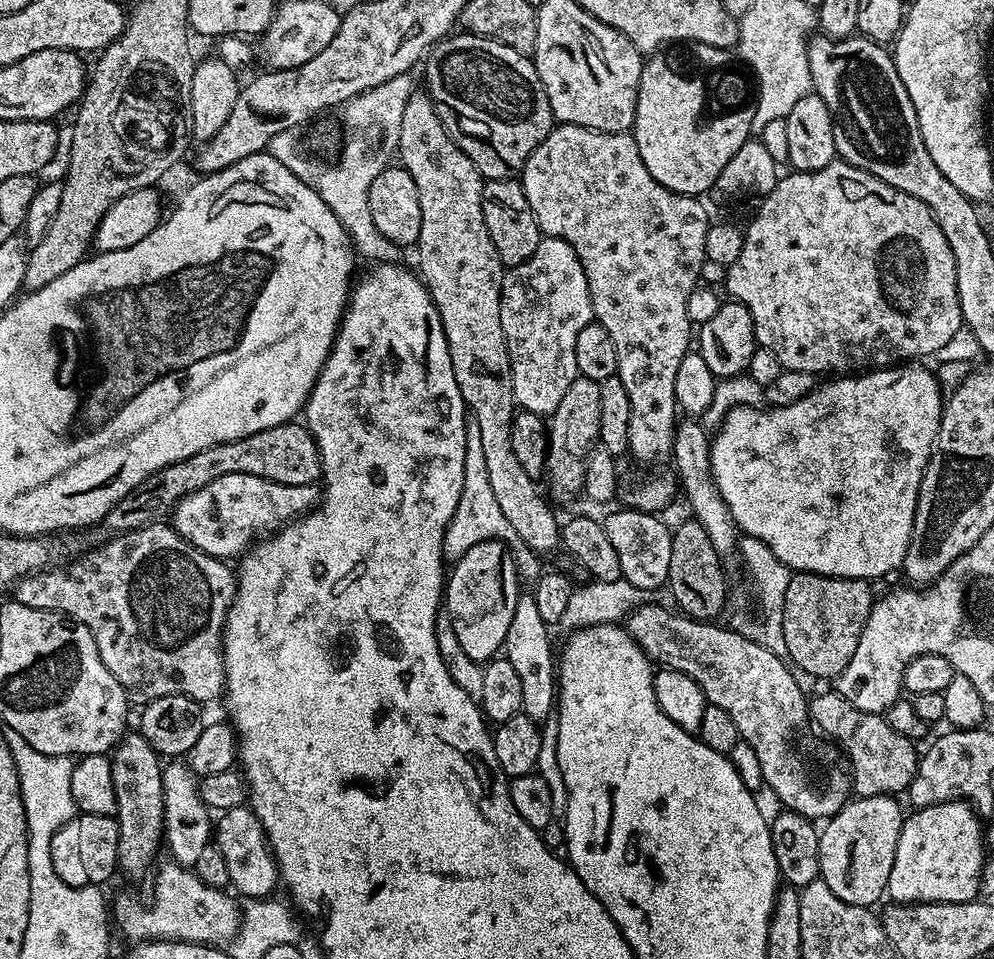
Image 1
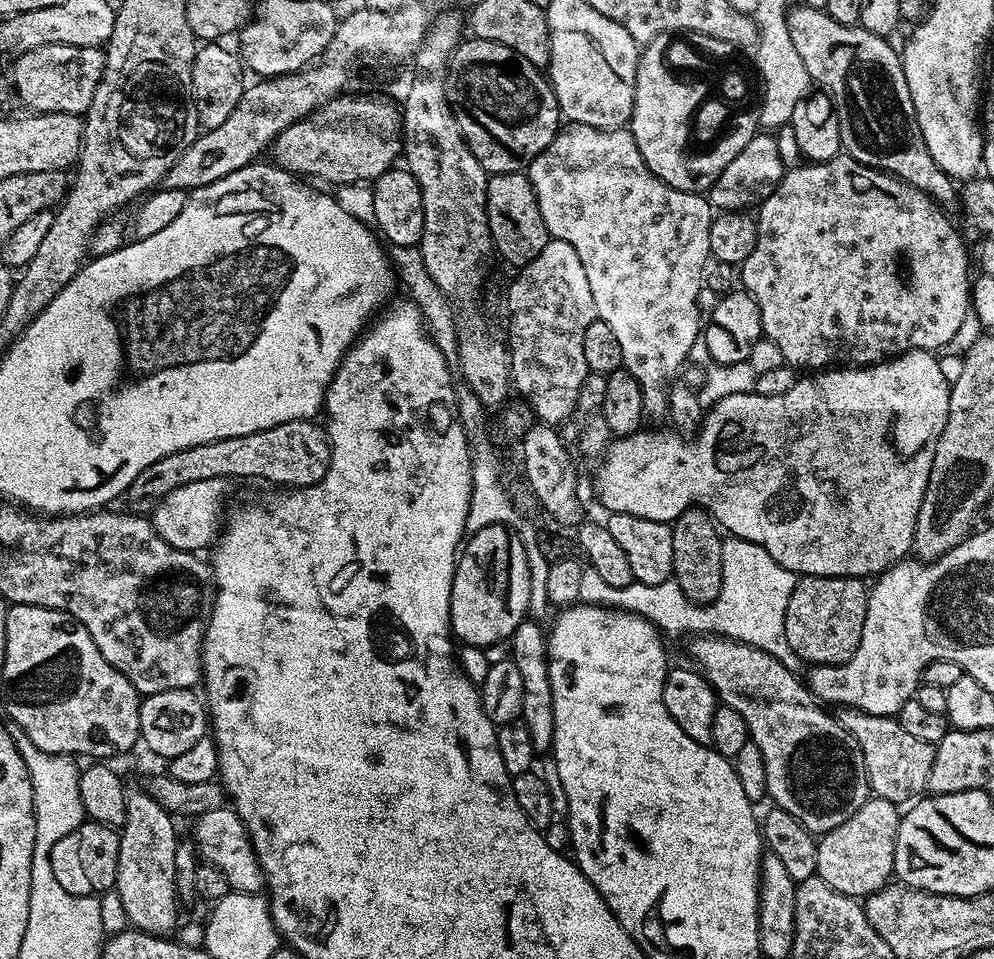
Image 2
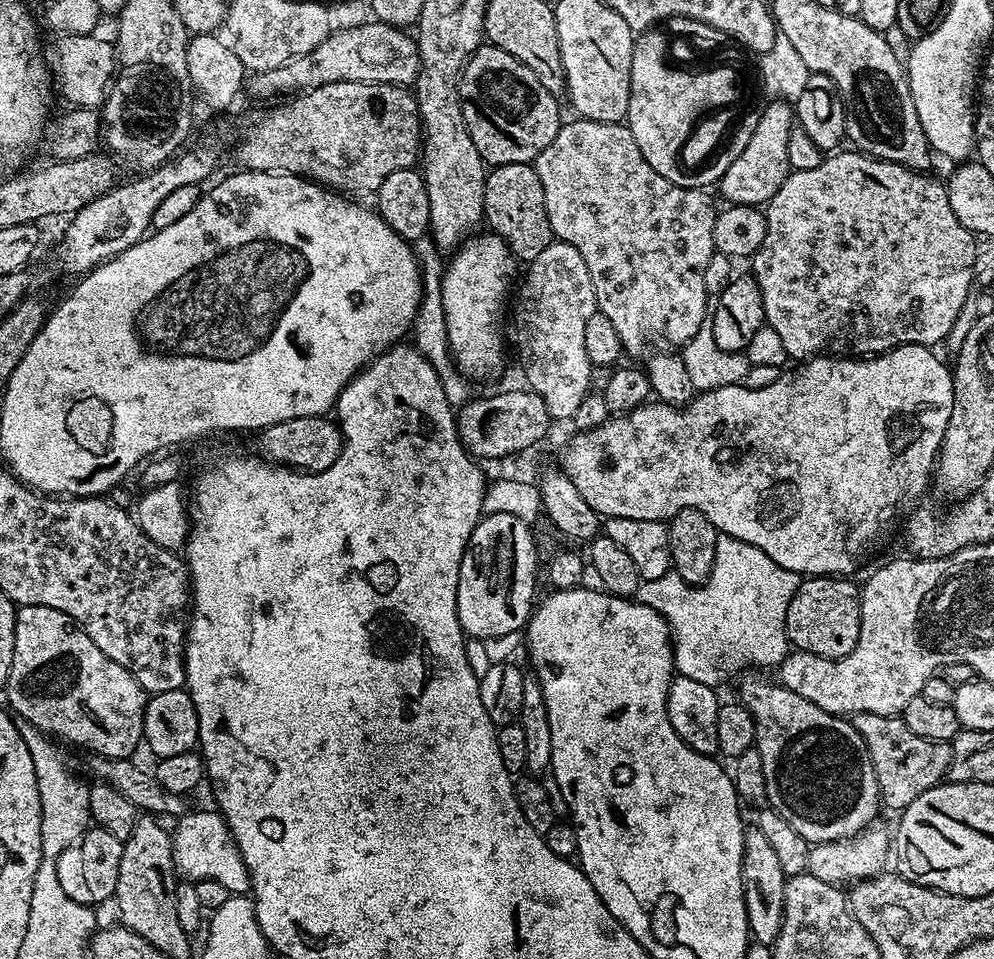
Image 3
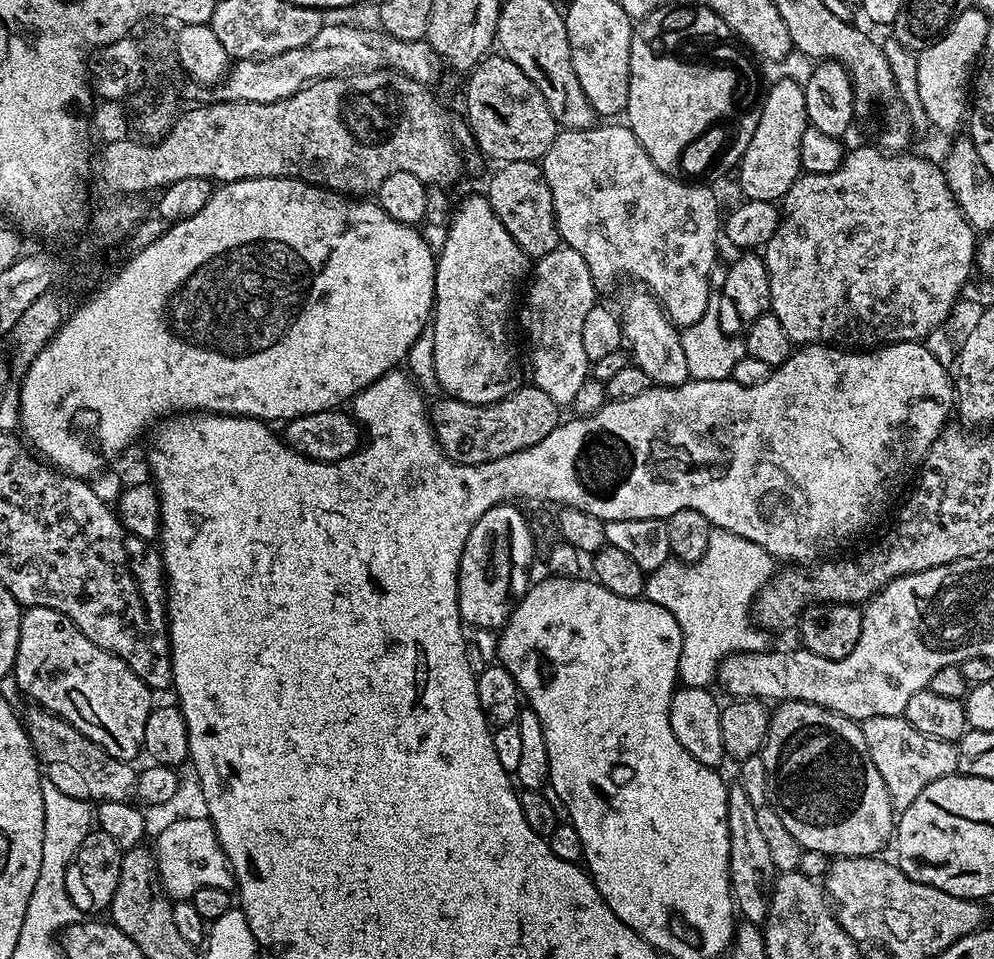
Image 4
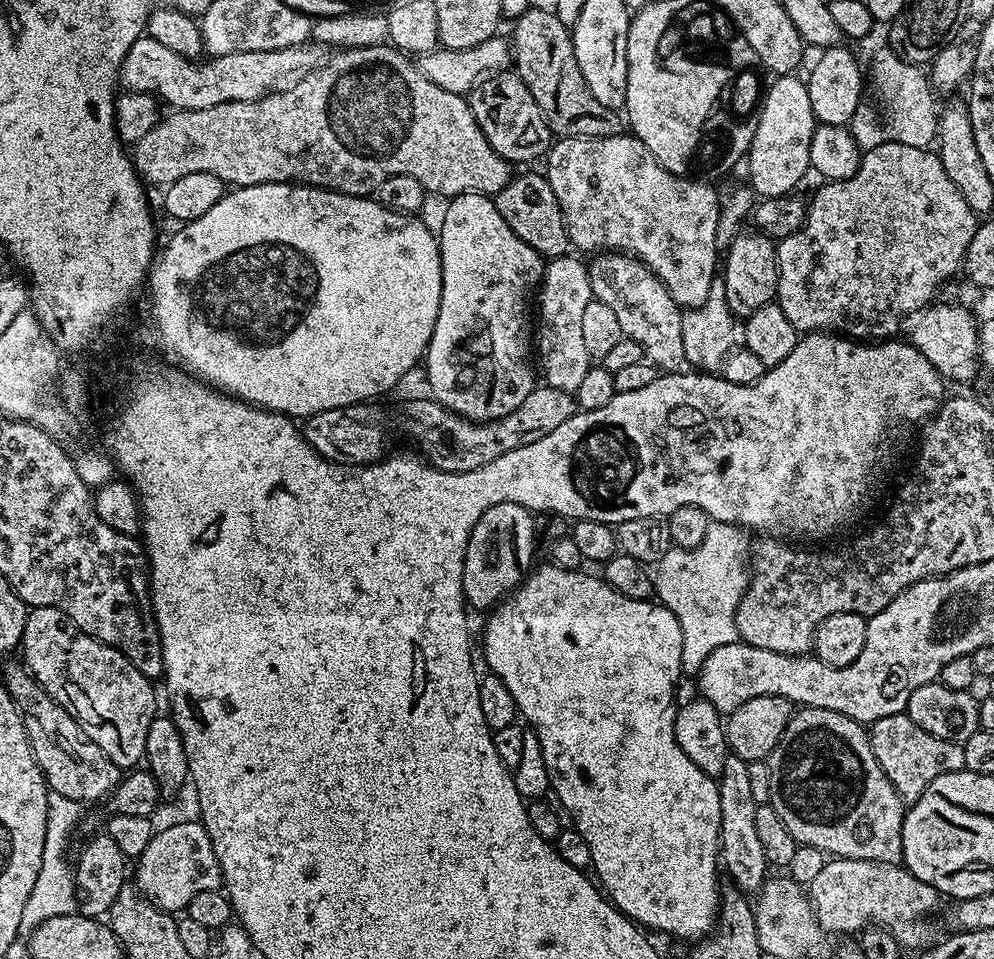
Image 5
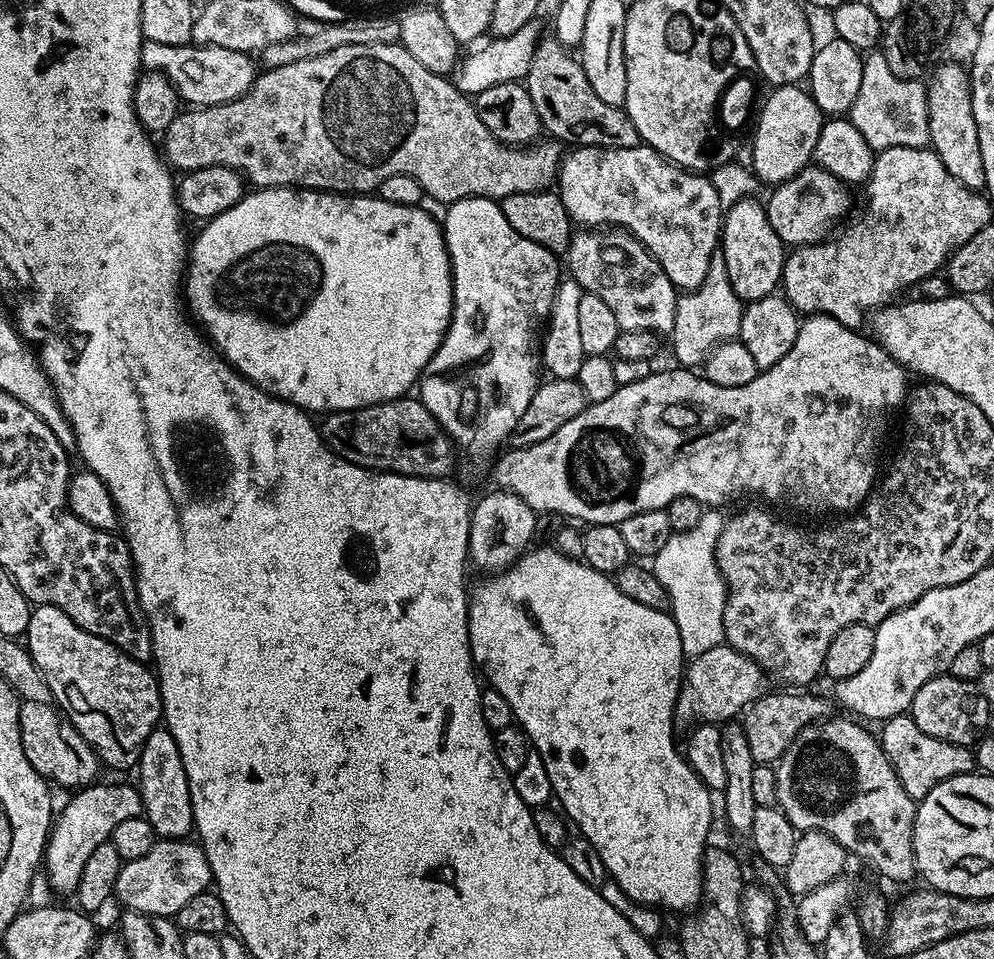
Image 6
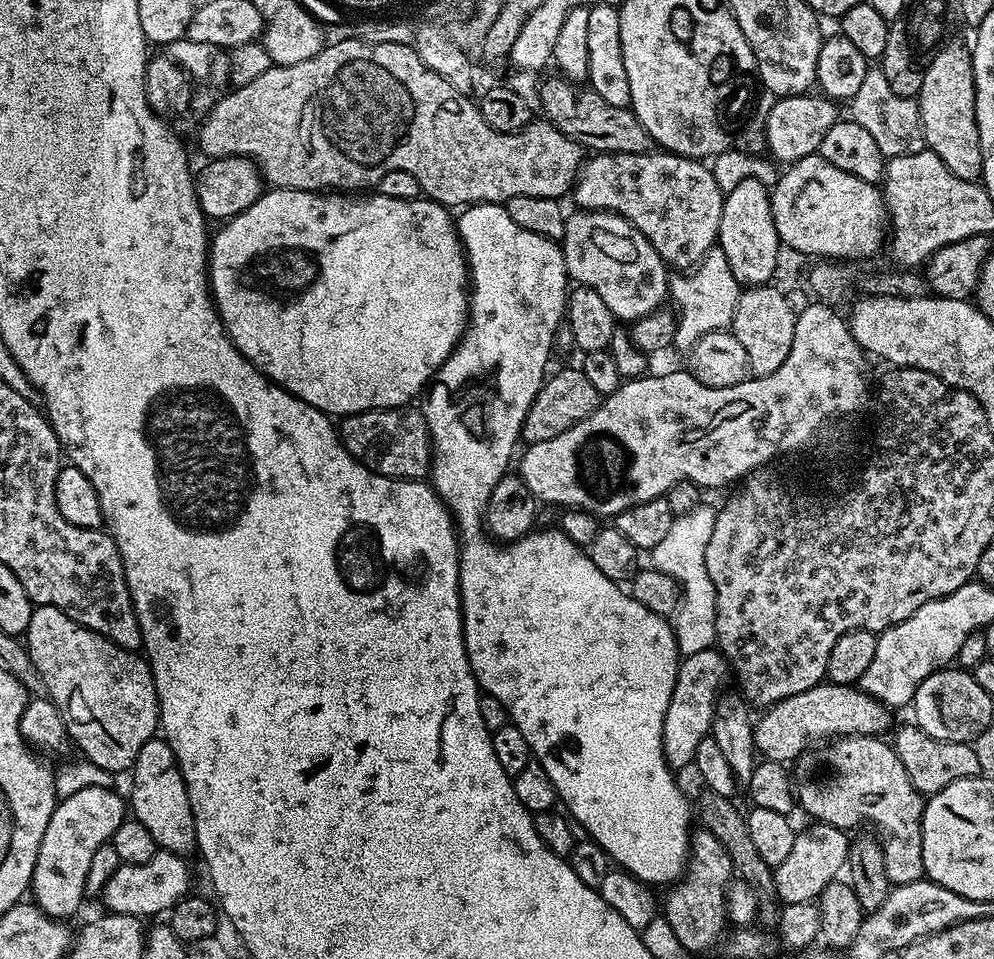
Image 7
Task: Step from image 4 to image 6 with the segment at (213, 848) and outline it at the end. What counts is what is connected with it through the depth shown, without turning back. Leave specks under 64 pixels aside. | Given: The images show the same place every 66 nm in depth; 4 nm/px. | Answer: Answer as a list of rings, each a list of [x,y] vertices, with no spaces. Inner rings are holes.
[[[160,838],[143,858],[121,863],[114,896],[125,904],[127,911],[175,918],[190,898],[209,891],[211,884],[212,871],[210,862],[206,862],[203,844],[192,838]]]

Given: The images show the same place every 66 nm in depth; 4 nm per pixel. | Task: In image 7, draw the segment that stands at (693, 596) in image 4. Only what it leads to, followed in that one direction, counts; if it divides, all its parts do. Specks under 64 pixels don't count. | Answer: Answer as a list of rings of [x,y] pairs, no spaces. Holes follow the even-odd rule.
[[[701,502],[686,515],[677,516],[662,542],[650,549],[651,567],[669,575],[680,585],[680,605],[674,615],[674,631],[681,657],[698,654],[698,650],[716,644],[716,595],[714,582],[710,582],[710,574],[706,574],[706,546],[710,543],[710,534],[714,534],[716,514],[715,507]]]

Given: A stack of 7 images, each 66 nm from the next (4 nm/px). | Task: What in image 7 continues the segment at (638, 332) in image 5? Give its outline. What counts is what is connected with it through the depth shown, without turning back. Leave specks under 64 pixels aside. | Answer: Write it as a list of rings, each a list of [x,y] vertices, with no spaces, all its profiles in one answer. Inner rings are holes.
[[[576,210],[573,216],[571,213],[564,222],[562,247],[569,281],[594,290],[617,321],[640,320],[669,299],[669,265],[629,220],[615,212]]]

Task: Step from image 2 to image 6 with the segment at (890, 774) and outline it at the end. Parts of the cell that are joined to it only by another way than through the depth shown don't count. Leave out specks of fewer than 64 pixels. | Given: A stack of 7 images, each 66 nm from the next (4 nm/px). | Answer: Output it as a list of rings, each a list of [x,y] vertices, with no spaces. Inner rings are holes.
[[[911,714],[891,716],[879,725],[878,739],[890,766],[898,774],[898,782],[902,782],[902,790],[910,794],[914,801],[920,801],[938,782],[946,782],[955,776],[961,776],[967,772],[976,772],[976,754],[969,745],[955,744],[943,741],[942,738],[934,738],[926,734],[915,722]]]

